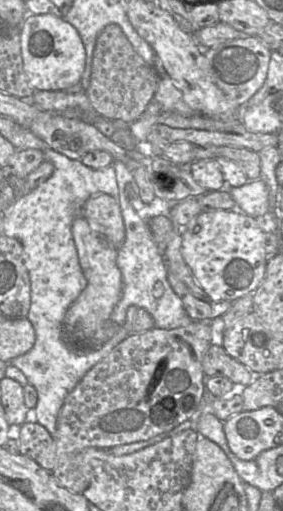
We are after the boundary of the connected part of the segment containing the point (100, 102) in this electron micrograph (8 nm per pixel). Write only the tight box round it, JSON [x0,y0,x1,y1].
[85,24,158,123]

